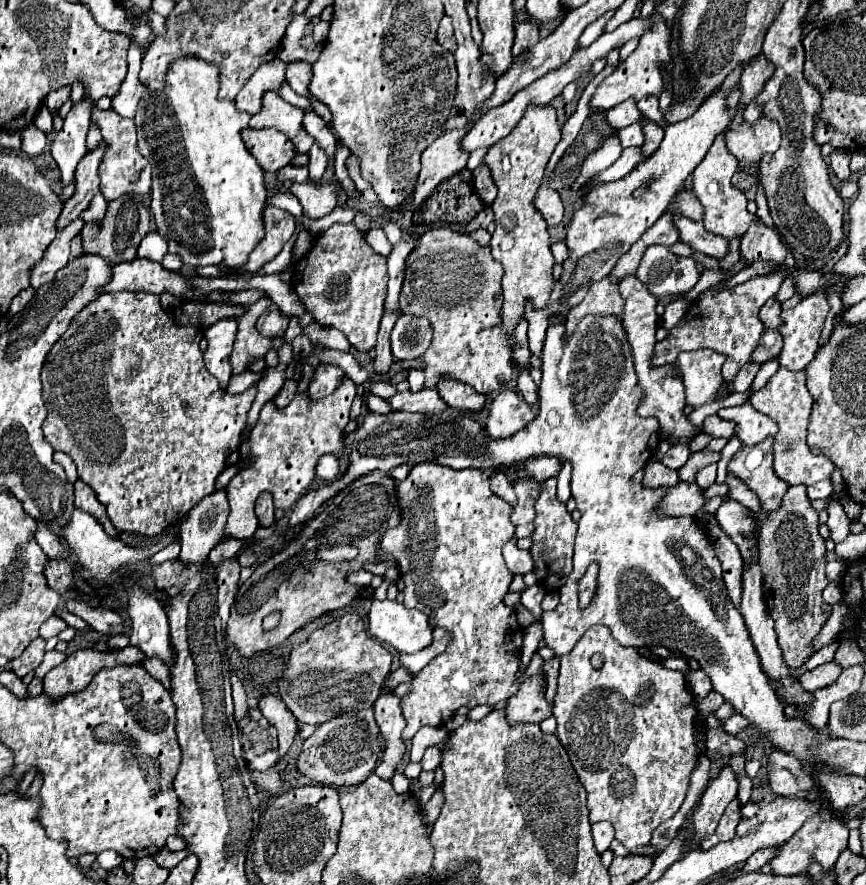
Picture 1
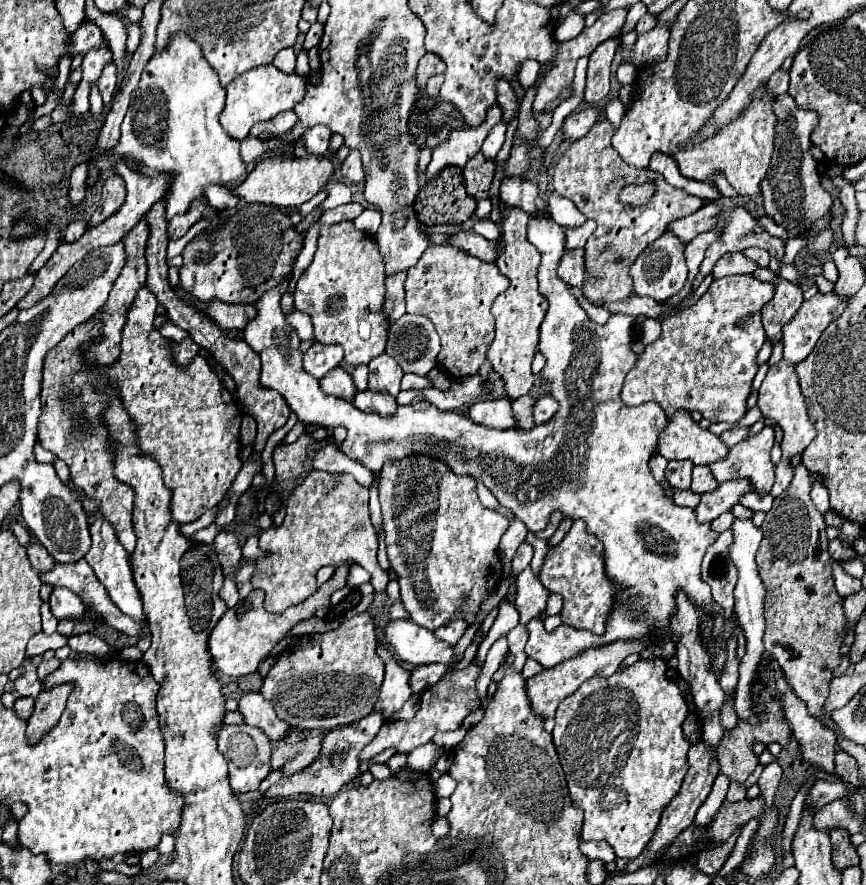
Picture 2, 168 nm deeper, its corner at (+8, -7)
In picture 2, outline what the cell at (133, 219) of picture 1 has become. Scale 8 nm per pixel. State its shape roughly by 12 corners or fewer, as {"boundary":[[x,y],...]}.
{"boundary":[[109,176],[91,226],[113,216],[125,202],[125,182]]}

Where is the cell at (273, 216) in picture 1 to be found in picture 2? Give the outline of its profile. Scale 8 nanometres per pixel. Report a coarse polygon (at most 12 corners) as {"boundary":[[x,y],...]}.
{"boundary":[[247,204],[183,250],[193,300],[255,304],[291,276],[303,236]]}

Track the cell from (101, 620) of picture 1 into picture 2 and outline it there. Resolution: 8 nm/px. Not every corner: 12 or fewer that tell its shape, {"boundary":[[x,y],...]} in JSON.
{"boundary":[[53,586],[49,606],[57,620],[81,618],[81,598]]}

